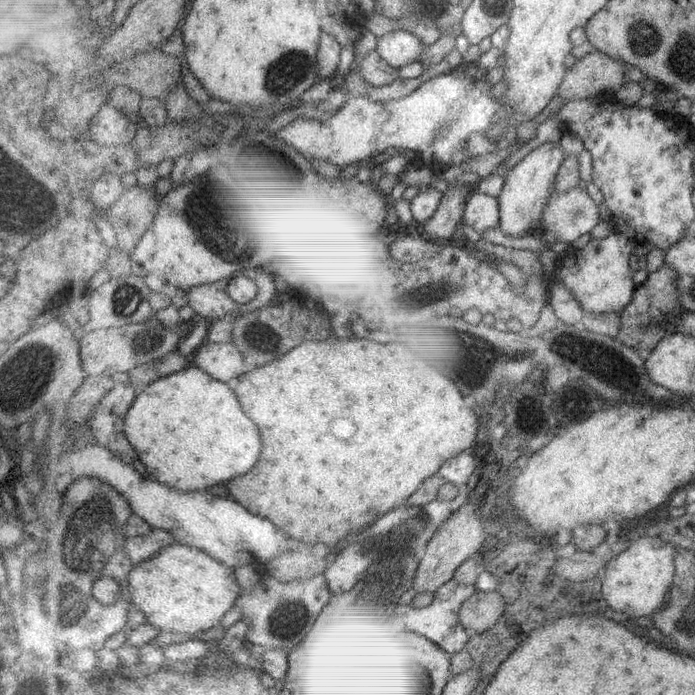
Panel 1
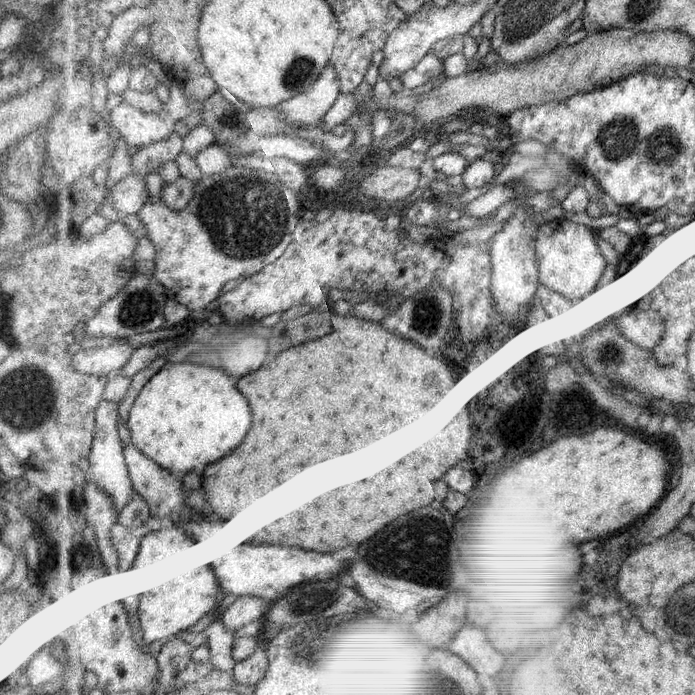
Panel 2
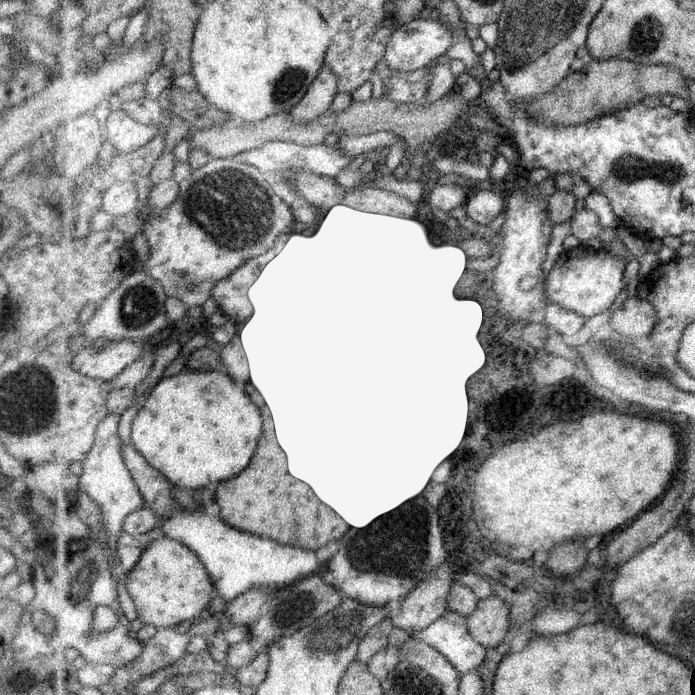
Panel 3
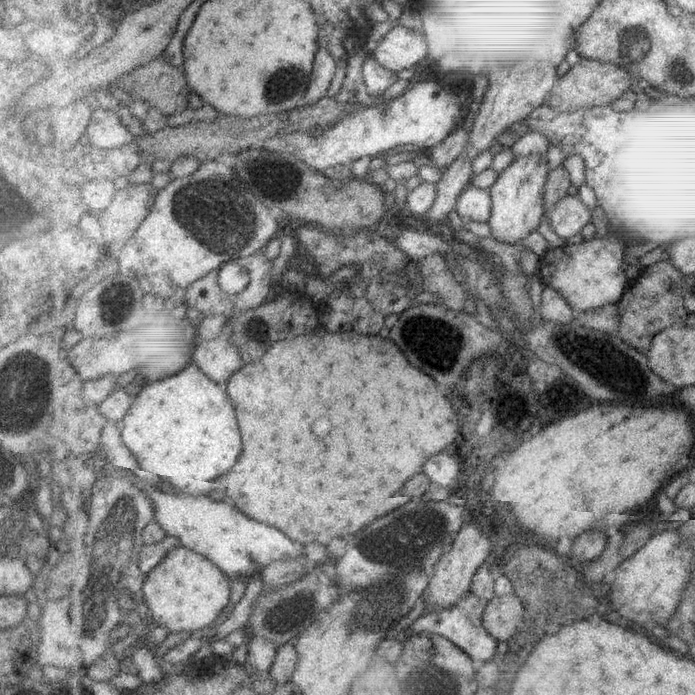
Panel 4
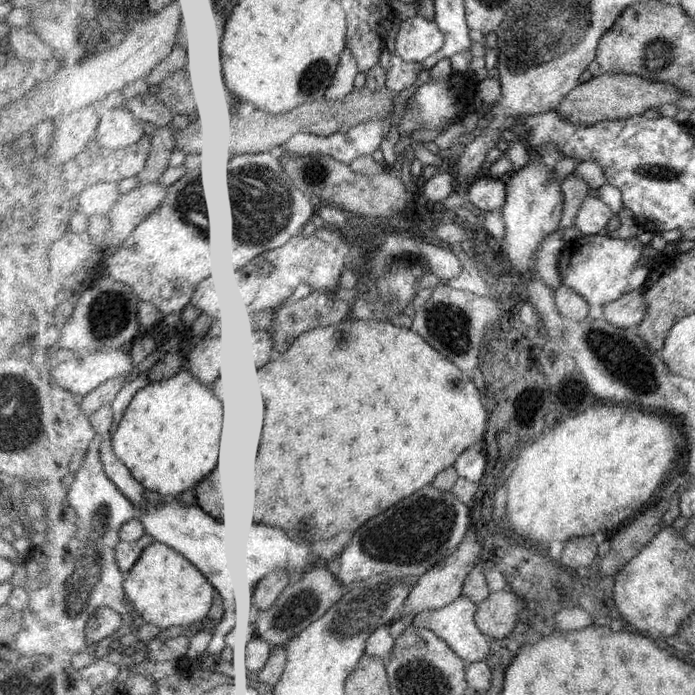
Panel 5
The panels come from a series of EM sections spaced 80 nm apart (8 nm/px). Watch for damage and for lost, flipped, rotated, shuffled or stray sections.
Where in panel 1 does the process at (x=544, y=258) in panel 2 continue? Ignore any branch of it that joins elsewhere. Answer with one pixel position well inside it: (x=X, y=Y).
(x=600, y=277)

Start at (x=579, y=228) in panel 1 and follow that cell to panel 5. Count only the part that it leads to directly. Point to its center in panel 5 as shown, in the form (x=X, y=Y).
(x=595, y=215)

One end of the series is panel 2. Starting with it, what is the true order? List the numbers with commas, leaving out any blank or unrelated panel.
2, 3, 5, 4, 1

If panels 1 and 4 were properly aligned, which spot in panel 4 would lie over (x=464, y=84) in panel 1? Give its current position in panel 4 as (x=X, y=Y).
(x=452, y=84)

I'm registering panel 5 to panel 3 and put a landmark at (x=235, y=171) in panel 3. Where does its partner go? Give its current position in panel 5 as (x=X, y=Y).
(x=264, y=163)

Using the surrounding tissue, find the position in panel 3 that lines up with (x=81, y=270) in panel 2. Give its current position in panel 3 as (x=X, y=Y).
(x=86, y=271)

